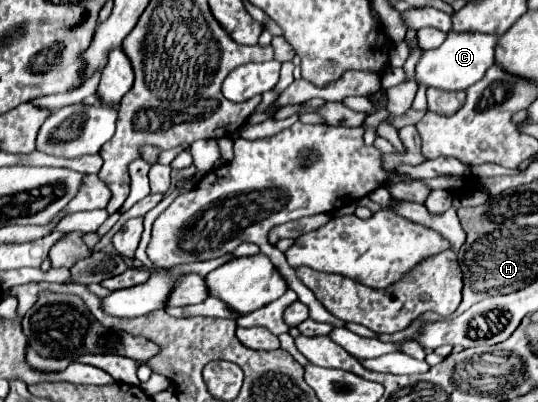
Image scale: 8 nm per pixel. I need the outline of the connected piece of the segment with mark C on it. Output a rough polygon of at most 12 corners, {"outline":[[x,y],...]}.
{"outline":[[450,30],[414,80],[466,90],[494,64],[494,34]]}

